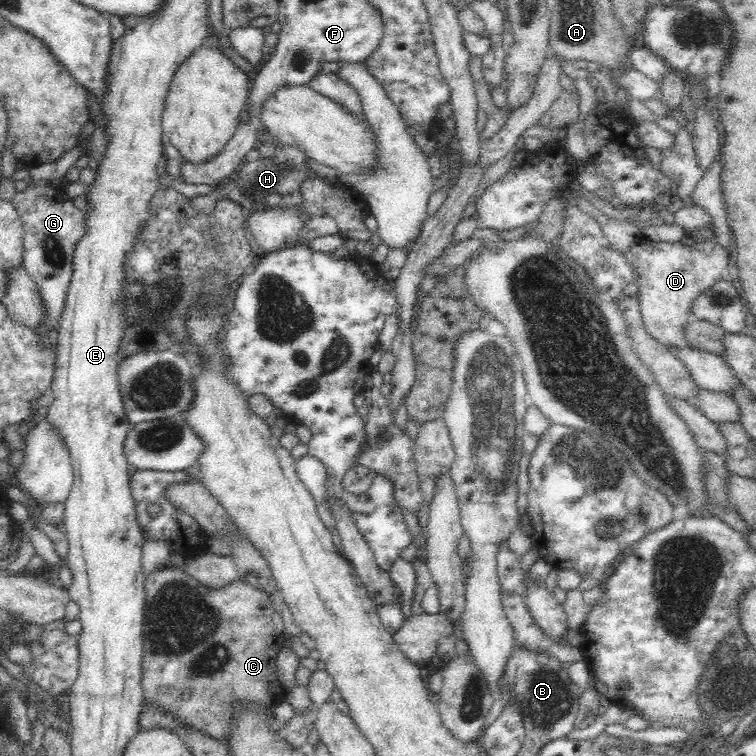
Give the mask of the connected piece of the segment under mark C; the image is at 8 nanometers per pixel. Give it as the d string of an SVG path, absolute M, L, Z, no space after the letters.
M156 569L152 571L143 586L145 590L145 607L143 614L143 674L141 686L144 692L144 701L152 702L158 705L163 712L170 712L177 720L181 720L183 724L196 728L199 732L204 732L213 738L222 742L228 739L228 730L230 730L230 716L234 716L242 705L248 703L253 704L252 708L266 716L271 720L271 724L275 726L276 722L273 718L273 710L278 706L284 698L284 691L278 679L276 660L277 654L283 648L284 639L282 634L278 634L274 625L274 609L272 608L271 594L266 591L261 591L245 581L242 578L237 578L220 588L210 588L196 578L188 575L186 571L181 569Z

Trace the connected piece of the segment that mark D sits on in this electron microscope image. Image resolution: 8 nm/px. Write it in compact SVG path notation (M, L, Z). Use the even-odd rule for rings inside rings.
M640 238L624 255L634 267L634 289L640 297L640 309L646 331L667 347L692 348L684 330L692 322L693 305L700 294L726 277L733 252L716 241L696 245L690 242L654 242Z

